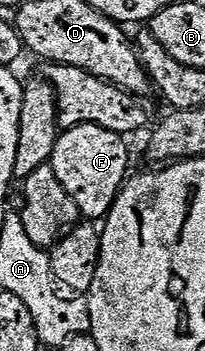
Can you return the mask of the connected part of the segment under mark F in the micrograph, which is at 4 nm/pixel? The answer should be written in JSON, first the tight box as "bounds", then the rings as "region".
{"bounds":[50,127,130,220],"region":[[[75,127],[59,136],[50,166],[54,169],[62,189],[70,193],[70,201],[78,205],[85,220],[107,220],[117,197],[124,190],[130,178],[128,147],[124,143],[127,142],[121,136],[106,133],[106,129],[101,127]]]}

